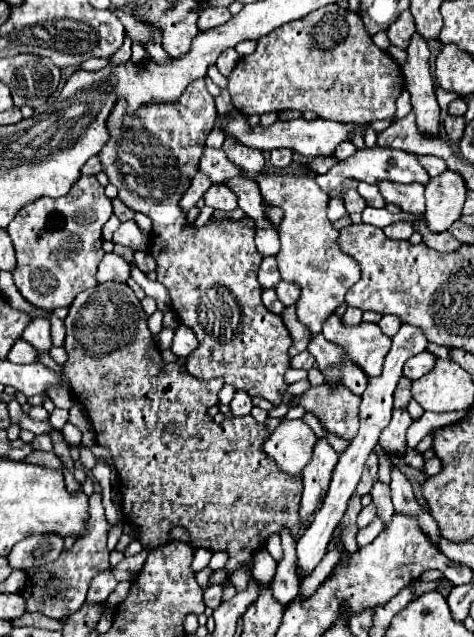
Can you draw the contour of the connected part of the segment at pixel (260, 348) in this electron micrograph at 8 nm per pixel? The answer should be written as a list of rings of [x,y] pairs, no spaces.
[[[198,79],[182,93],[178,101],[150,105],[150,109],[142,107],[132,117],[126,117],[124,109],[126,101],[118,101],[112,115],[108,117],[110,139],[98,155],[110,183],[118,187],[118,199],[132,211],[144,213],[152,219],[150,253],[156,259],[158,281],[168,289],[172,299],[172,311],[176,313],[176,317],[180,317],[180,323],[190,327],[198,339],[198,349],[194,349],[186,357],[188,373],[198,379],[222,377],[224,383],[234,385],[238,391],[246,391],[252,397],[260,395],[270,403],[280,405],[282,393],[288,389],[288,385],[284,383],[284,373],[290,367],[288,347],[292,339],[286,325],[282,323],[282,317],[270,313],[260,299],[262,287],[258,285],[256,273],[262,263],[262,255],[254,245],[254,221],[250,217],[244,217],[240,221],[226,219],[206,223],[202,231],[192,231],[192,227],[186,227],[186,213],[178,205],[182,193],[186,193],[192,181],[192,177],[188,177],[188,169],[184,173],[180,169],[198,167],[204,139],[218,117],[214,97],[206,91],[206,83]]]

